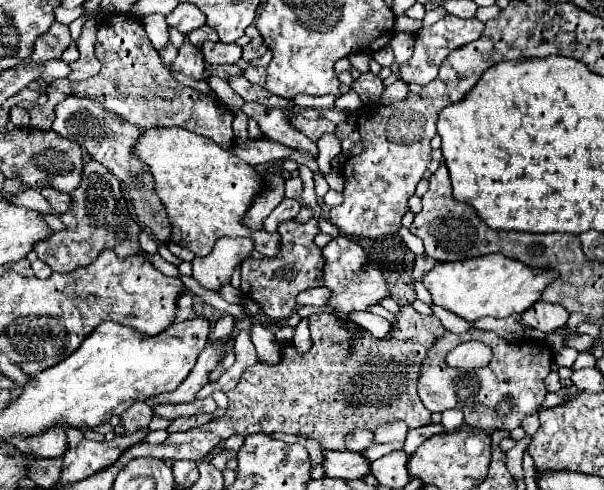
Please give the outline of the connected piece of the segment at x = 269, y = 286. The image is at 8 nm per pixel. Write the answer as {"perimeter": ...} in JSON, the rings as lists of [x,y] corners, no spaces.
{"perimeter":[[[283,222],[279,224],[281,234],[281,250],[277,258],[263,258],[263,260],[245,260],[241,266],[241,292],[249,298],[253,298],[257,304],[261,304],[263,314],[269,320],[285,320],[291,316],[291,312],[297,308],[297,294],[323,286],[323,252],[319,246],[315,246],[315,236],[319,234],[317,222]]]}

